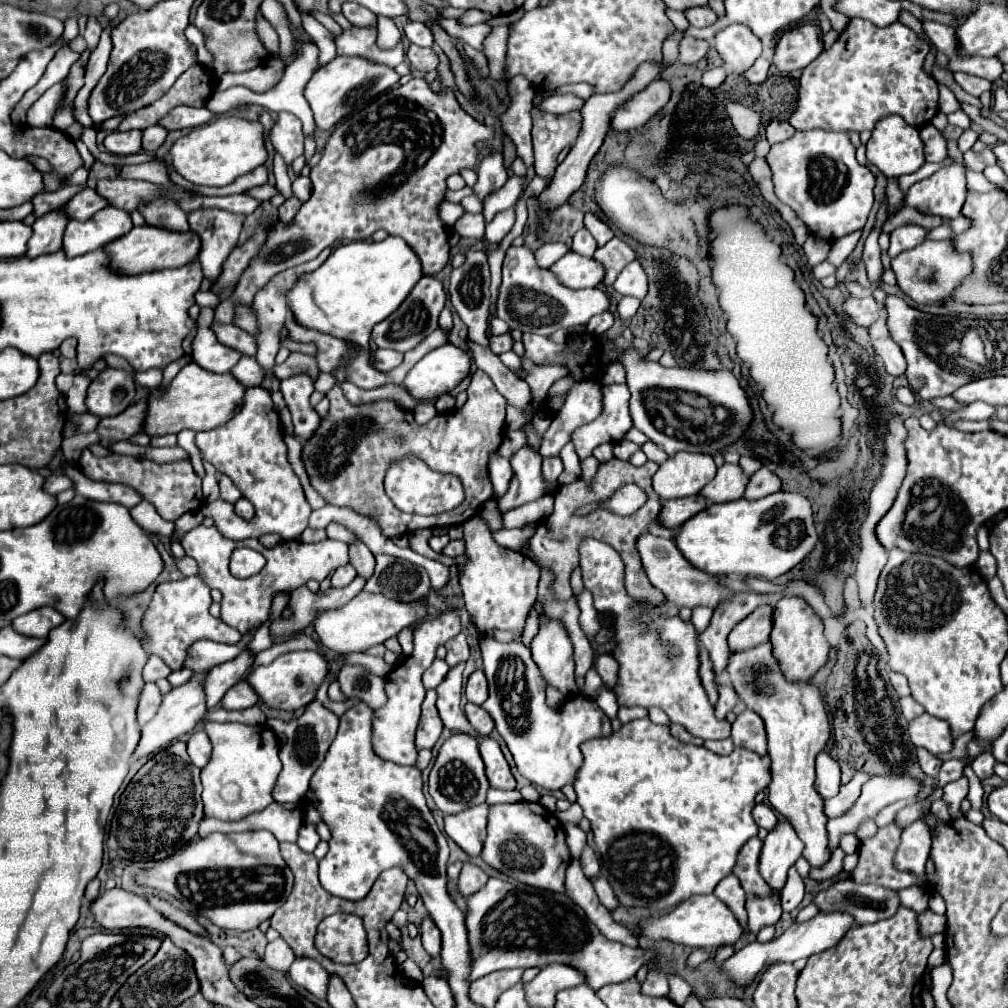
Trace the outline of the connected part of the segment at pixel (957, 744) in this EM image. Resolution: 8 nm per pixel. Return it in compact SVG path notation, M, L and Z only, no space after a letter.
M973 730L962 734L957 740L954 742L954 748L948 754L938 754L937 756L942 760L946 761L952 758L958 759L967 759L967 749L966 744L973 738Z

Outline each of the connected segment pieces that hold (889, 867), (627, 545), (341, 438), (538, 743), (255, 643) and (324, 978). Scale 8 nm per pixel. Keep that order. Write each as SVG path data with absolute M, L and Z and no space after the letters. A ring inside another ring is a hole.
M892 821L886 827L880 827L878 833L870 839L860 841L858 865L850 873L852 879L860 885L882 885L894 891L906 889L906 881L918 881L912 873L900 873L894 867L894 851L900 845L902 827Z
M612 459L612 461L600 463L600 467L598 467L598 471L596 471L596 475L592 477L590 483L580 477L580 479L568 483L568 485L560 485L558 487L558 491L554 493L554 511L552 511L550 517L546 517L544 521L538 523L536 533L530 539L530 547L532 547L534 555L538 557L540 565L552 567L552 571L556 571L556 591L560 591L560 599L568 599L570 593L572 593L572 589L570 589L570 575L580 565L580 555L578 555L580 543L584 539L598 539L598 541L606 541L606 543L612 545L620 553L620 557L624 559L626 569L628 569L628 577L626 577L626 587L630 591L628 595L636 603L642 603L646 607L660 607L660 605L664 605L666 597L656 587L652 587L652 583L648 581L646 571L644 571L642 561L640 561L640 555L638 555L638 549L636 549L638 537L646 535L646 533L660 535L660 537L666 537L666 539L676 539L676 531L664 527L658 521L658 513L662 509L662 501L660 501L660 497L652 489L652 475L656 473L658 468L659 465L654 463L654 461L646 461L642 467L634 467L634 465L626 463L626 461ZM628 483L638 485L646 493L646 497L648 497L646 503L638 511L634 511L632 515L616 515L616 513L612 513L608 509L602 509L602 507L594 509L588 515L576 515L576 511L582 505L602 503L602 501L610 499L620 487L624 487Z
M344 357L340 367L332 373L336 377L336 385L326 393L330 409L302 449L302 461L310 477L310 485L316 487L316 491L326 499L328 505L350 507L360 515L372 517L386 537L408 535L416 529L434 529L440 525L462 525L470 517L474 517L481 505L493 494L487 469L488 459L490 453L500 447L504 437L502 433L506 419L506 403L504 397L496 391L492 379L478 369L470 379L466 391L468 401L462 409L438 413L426 425L418 425L410 409L404 409L390 399L352 405L344 397L340 387L340 383L344 383L348 377L348 363L350 359ZM406 455L422 459L434 471L458 475L466 491L464 503L460 503L460 507L448 513L430 517L408 515L398 511L384 491L384 477L392 461L404 459Z
M486 637L480 647L484 673L490 687L490 697L482 707L490 713L496 731L502 735L510 753L514 755L518 773L548 791L562 789L566 783L572 783L582 763L580 743L594 737L606 737L608 731L612 731L610 719L594 703L594 699L582 693L568 697L560 709L548 707L544 677L530 655L530 649L522 643L500 643Z
M268 627L266 629L258 629L256 631L256 635L252 637L252 641L246 645L246 651L250 649L250 651L254 651L254 655L258 653L258 651L262 651L262 649L268 649L272 645L272 637L270 637L270 633L268 633Z
M296 959L288 971L290 979L304 987L308 993L316 995L318 999L326 999L328 993L328 973L320 967L320 963L312 959Z

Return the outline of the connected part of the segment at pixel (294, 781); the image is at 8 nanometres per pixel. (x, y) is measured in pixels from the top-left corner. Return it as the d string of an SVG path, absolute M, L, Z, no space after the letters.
M312 701L312 705L308 705L300 717L294 717L288 723L282 723L280 719L268 719L268 727L274 729L276 733L286 735L286 743L280 747L282 771L280 771L278 781L274 785L272 797L278 803L296 803L306 797L306 791L310 787L310 777L322 765L326 751L336 737L338 717L332 711L328 711L326 707L322 707L320 701Z

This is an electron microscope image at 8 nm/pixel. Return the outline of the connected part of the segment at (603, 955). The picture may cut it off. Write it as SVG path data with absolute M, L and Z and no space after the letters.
M488 879L476 895L466 899L466 905L466 929L472 951L470 981L502 969L546 967L558 961L580 967L588 975L588 985L596 991L610 983L628 981L636 977L642 965L660 961L654 947L642 949L608 941L564 893Z

